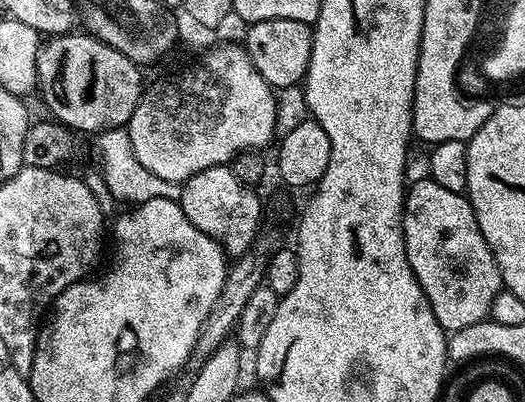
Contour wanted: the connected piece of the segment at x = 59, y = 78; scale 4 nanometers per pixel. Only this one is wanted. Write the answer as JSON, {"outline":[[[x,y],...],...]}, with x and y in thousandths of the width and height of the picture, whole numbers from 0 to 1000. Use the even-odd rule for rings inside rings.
{"outline":[[[135,80],[130,85],[114,85],[103,92],[97,92],[93,100],[82,102],[78,112],[74,112],[69,127],[69,142],[72,147],[63,147],[61,172],[69,187],[69,214],[70,221],[80,221],[80,244],[88,251],[88,264],[97,274],[101,291],[109,296],[109,301],[116,303],[120,313],[133,316],[135,323],[143,328],[154,328],[158,323],[164,333],[173,333],[173,338],[185,338],[194,331],[198,323],[223,323],[227,318],[238,316],[242,306],[246,306],[248,291],[251,289],[251,279],[259,269],[259,259],[270,244],[270,226],[274,221],[274,201],[270,204],[270,184],[272,177],[267,172],[261,154],[253,154],[251,149],[244,149],[244,139],[236,139],[229,129],[221,129],[221,119],[213,119],[206,109],[198,109],[192,100],[175,100],[173,87],[164,80],[154,80],[156,85],[149,85],[150,80]],[[126,114],[156,114],[149,124],[149,137],[141,144],[141,164],[133,164],[126,174]]]}

